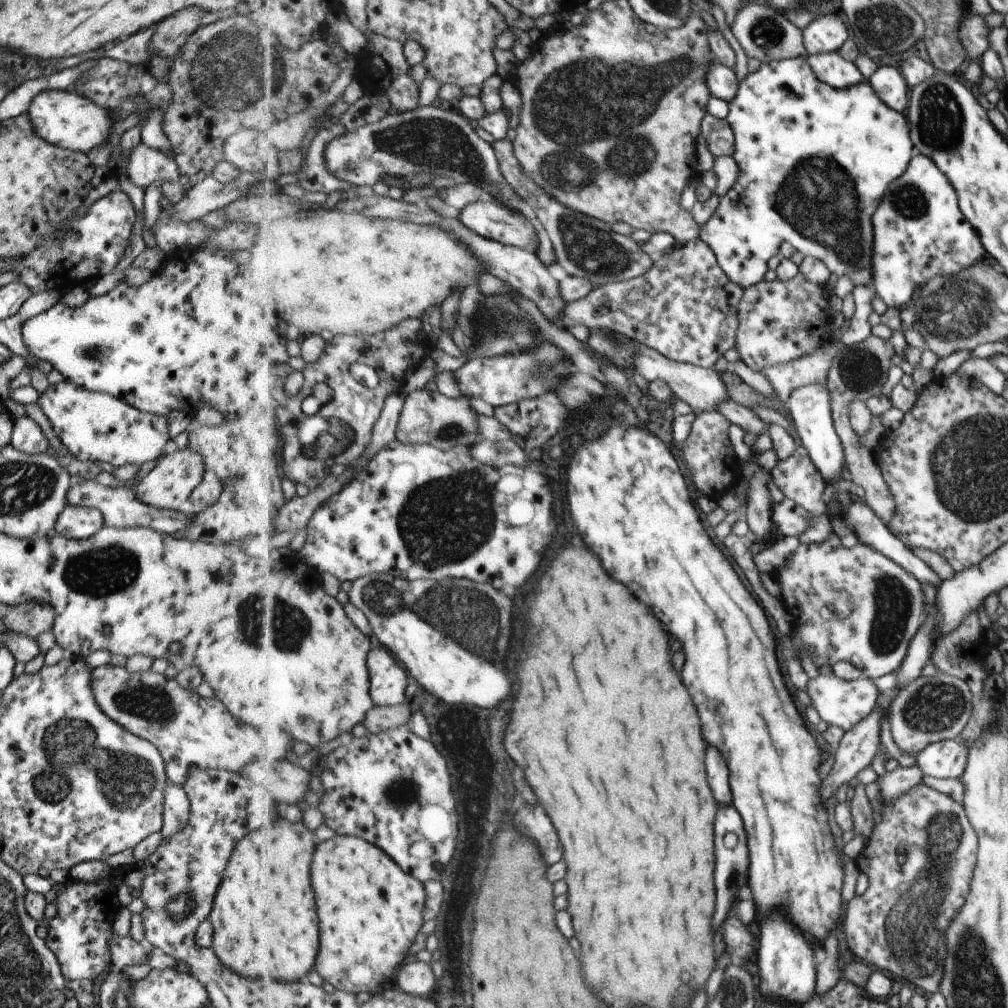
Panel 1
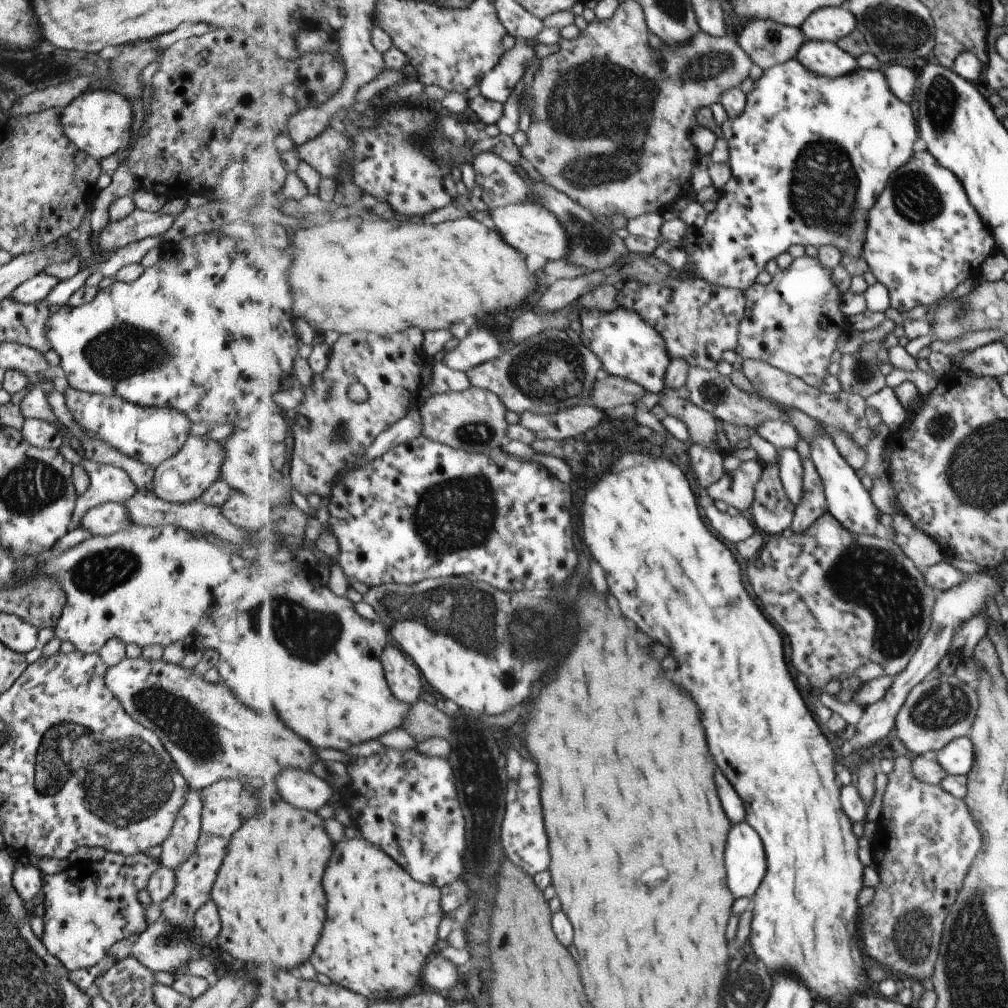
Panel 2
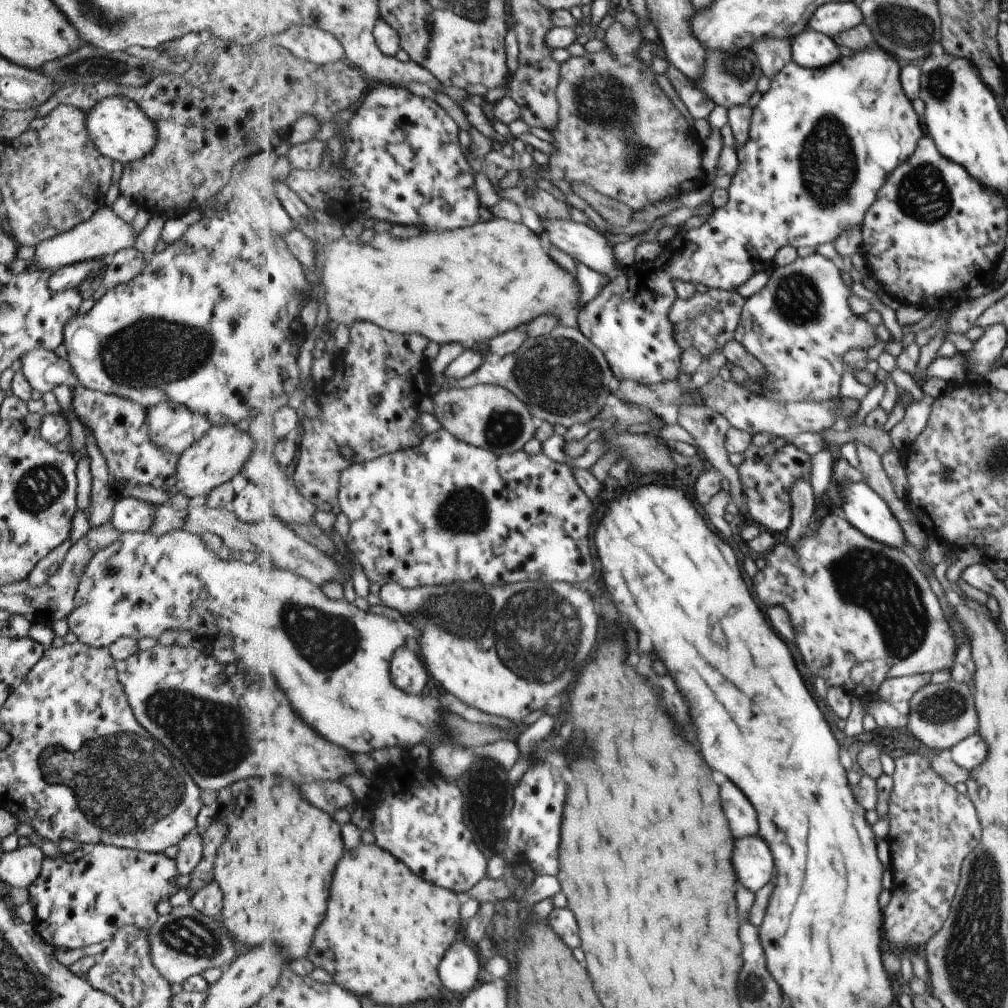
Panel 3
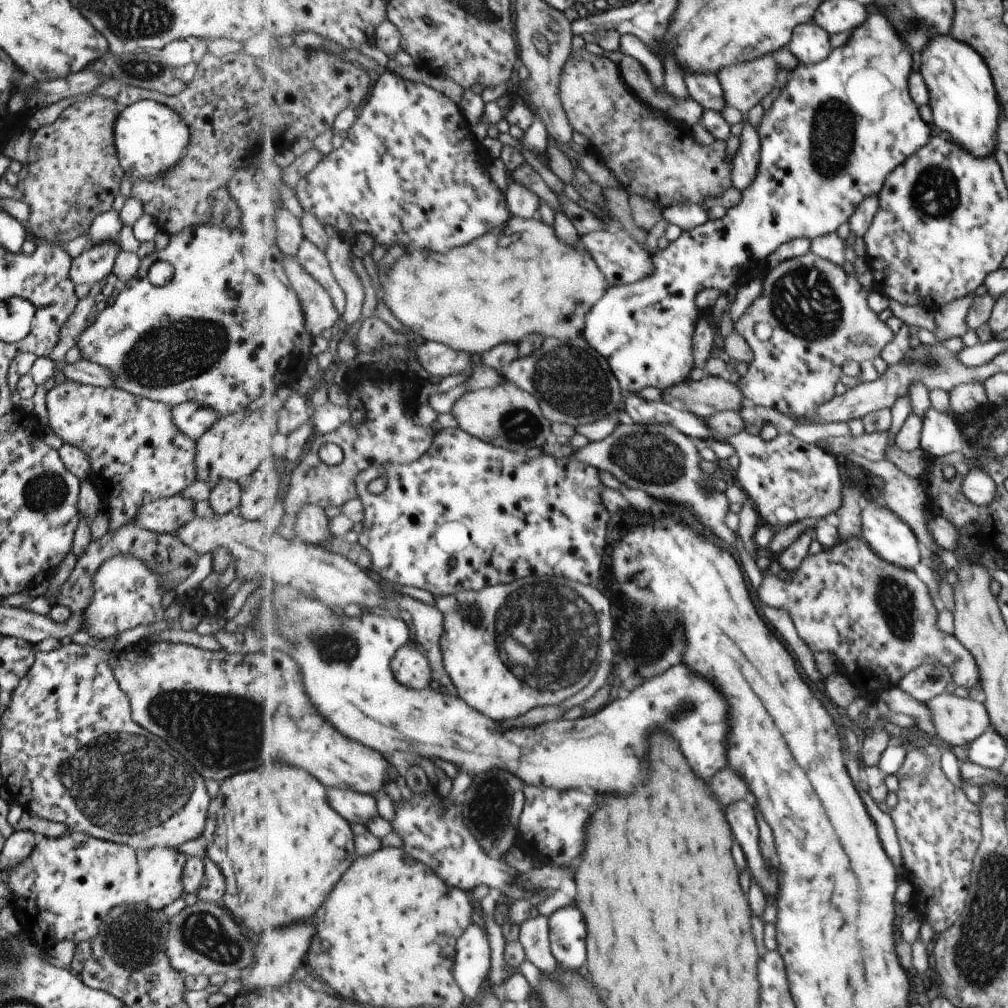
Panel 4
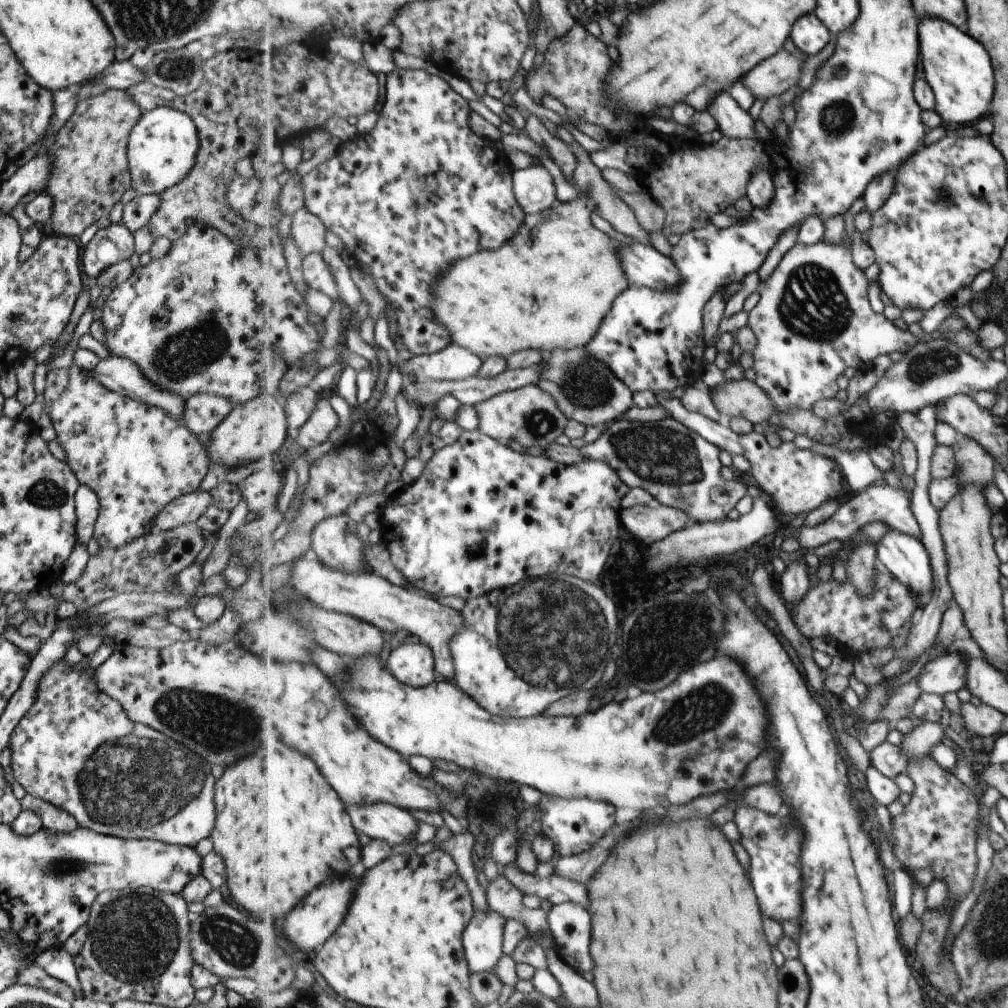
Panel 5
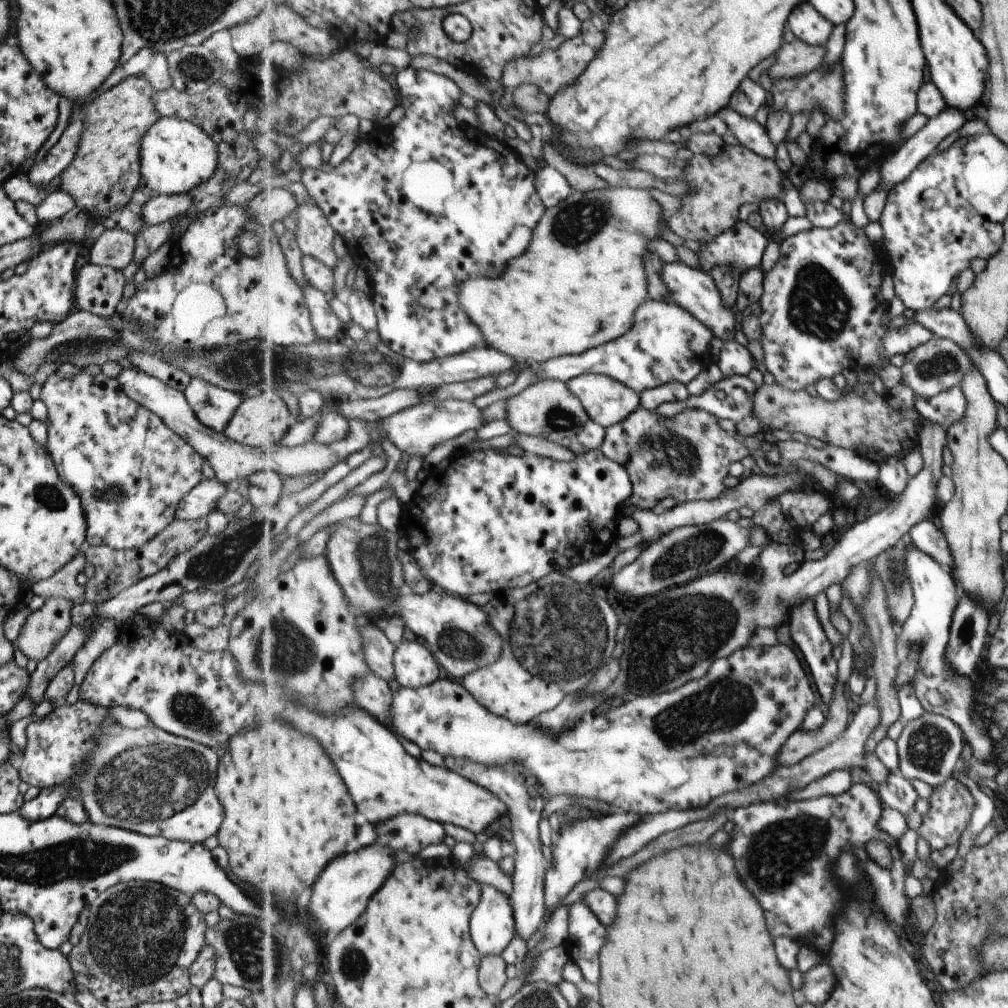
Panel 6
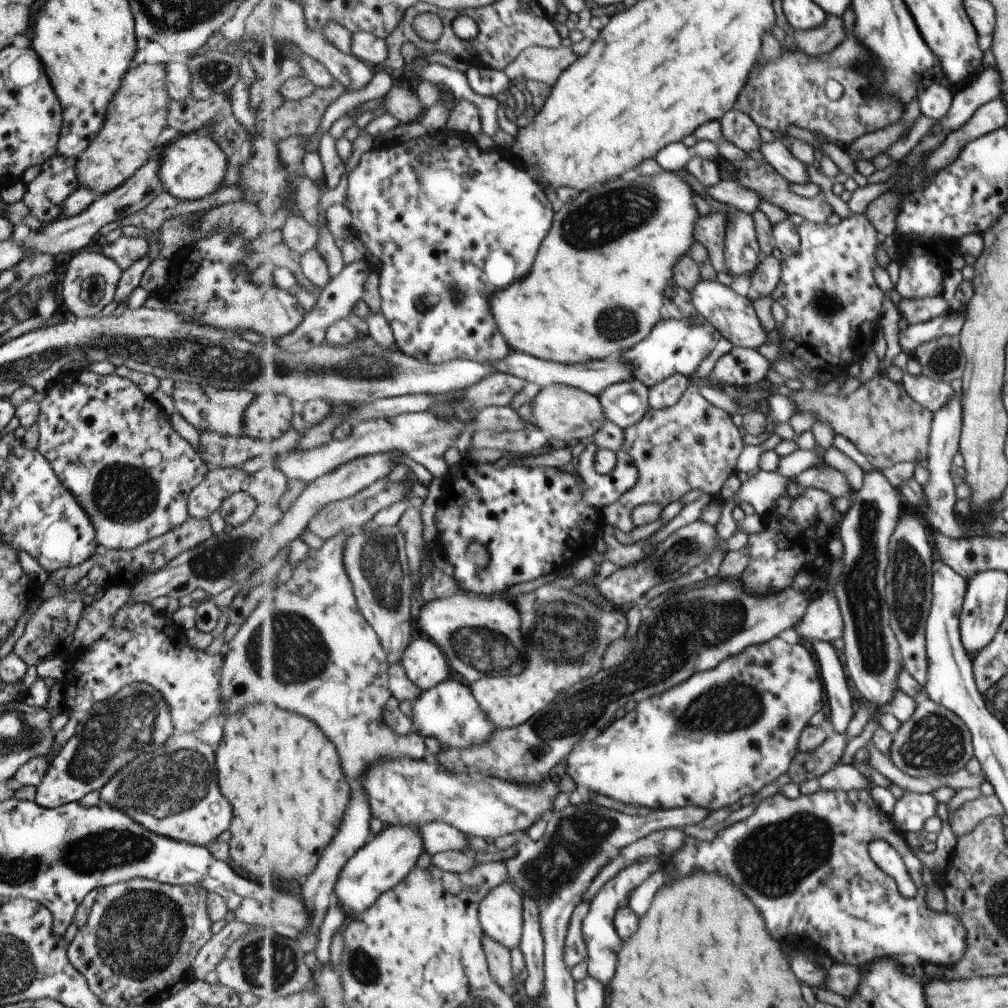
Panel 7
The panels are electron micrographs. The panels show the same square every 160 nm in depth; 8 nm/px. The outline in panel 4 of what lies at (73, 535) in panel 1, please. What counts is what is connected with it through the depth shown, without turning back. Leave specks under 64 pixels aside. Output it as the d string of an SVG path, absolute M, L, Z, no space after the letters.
M181 496L157 498L137 508L134 521L154 534L173 533L194 516L193 502Z

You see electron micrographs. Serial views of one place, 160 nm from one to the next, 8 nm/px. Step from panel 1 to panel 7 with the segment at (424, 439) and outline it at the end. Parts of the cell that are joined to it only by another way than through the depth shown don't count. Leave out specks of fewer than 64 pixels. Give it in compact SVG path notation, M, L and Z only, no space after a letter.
M562 384L544 387L531 404L532 422L535 419L535 426L557 445L570 446L579 440L591 438L609 421L600 398L577 387Z

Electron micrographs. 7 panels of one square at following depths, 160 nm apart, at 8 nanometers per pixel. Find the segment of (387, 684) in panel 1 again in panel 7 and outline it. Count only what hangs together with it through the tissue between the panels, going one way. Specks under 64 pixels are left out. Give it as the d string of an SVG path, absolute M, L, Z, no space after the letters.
M415 638L405 651L402 665L409 678L423 691L434 689L451 676L450 660L431 639Z

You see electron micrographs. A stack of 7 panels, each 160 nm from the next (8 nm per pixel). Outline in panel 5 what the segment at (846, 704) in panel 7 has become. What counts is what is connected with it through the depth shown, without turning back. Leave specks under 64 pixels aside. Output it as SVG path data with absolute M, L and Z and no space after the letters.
M804 558L799 559L795 566L787 567L780 578L781 586L783 586L783 596L787 600L785 606L789 606L789 609L795 609L811 589L809 568Z

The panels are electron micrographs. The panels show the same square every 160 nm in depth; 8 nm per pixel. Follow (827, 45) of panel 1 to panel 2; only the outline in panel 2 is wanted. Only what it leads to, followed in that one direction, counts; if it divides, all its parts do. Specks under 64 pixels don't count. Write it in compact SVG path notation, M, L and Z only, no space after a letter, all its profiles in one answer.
M827 7L815 12L803 24L802 30L809 40L817 42L835 42L854 33L858 19L845 8Z

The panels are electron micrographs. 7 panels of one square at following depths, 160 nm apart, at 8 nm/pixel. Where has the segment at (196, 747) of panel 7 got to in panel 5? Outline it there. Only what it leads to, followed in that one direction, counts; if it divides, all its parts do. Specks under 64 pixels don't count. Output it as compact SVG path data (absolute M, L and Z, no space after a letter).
M83 658L76 665L66 665L62 660L57 661L42 677L40 683L37 687L37 695L35 702L31 705L31 708L24 714L24 717L17 722L15 728L13 728L12 733L10 734L10 738L8 739L9 744L11 744L11 753L10 753L10 768L11 768L11 776L13 776L15 782L18 782L25 790L27 794L32 796L36 796L37 798L41 798L41 800L45 800L45 802L49 802L53 804L53 806L62 808L65 812L68 812L75 818L77 824L81 828L86 828L92 830L96 833L103 833L104 835L115 835L116 837L127 838L127 839L153 839L154 841L161 841L167 843L168 845L183 845L194 848L195 844L199 842L199 840L203 840L203 838L207 837L211 832L214 821L214 802L213 802L213 785L214 780L211 775L211 771L209 770L210 764L203 760L203 758L199 758L198 754L191 752L189 749L185 748L182 744L179 744L177 741L173 739L167 738L164 734L157 732L154 728L150 726L144 725L143 723L133 722L126 714L121 705L118 702L115 702L113 699L110 699L104 692L101 692L96 687L96 682L93 682L92 679L92 670L85 671L81 670L81 662L84 660Z

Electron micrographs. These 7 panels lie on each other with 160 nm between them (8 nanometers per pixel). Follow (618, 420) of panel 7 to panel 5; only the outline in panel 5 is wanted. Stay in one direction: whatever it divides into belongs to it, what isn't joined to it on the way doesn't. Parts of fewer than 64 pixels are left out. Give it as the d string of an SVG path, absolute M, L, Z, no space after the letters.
M586 348L557 350L549 360L539 386L552 394L571 418L587 426L603 426L623 416L634 404L634 393L604 362L590 357Z

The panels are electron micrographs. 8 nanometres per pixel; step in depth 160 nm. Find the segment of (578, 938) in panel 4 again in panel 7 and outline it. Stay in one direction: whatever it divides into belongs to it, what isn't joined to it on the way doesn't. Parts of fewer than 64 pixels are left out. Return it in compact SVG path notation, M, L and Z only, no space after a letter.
M658 857L641 858L635 861L631 866L624 868L616 877L613 877L599 892L591 903L590 913L583 921L584 937L590 952L590 958L587 960L588 976L598 978L602 983L611 984L615 978L615 970L617 970L617 952L623 948L622 936L616 927L615 917L620 908L629 906L629 898L631 894L637 890L637 886L641 886L647 878L651 878L659 868L662 868Z

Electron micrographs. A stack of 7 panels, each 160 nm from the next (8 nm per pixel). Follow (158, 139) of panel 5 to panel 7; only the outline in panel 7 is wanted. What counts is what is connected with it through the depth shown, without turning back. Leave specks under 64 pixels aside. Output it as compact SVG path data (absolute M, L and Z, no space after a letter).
M196 132L178 134L163 146L157 168L157 178L163 192L181 201L193 201L216 191L222 184L228 160L209 136L198 135Z

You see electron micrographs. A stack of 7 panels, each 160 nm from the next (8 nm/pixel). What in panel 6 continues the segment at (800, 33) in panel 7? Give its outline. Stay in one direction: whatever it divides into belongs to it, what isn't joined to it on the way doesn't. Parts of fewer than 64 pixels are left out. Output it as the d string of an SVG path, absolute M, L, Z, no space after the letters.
M795 39L785 43L777 54L777 60L768 73L771 80L782 78L799 78L812 73L823 65L825 45L813 46L811 43Z

